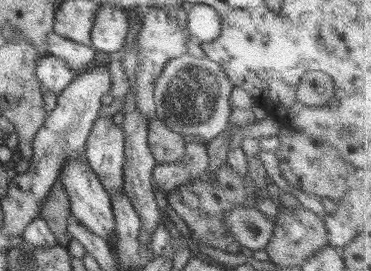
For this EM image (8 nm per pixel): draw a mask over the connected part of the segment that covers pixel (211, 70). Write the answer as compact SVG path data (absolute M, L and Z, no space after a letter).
M183 53L171 59L155 81L156 117L176 133L214 139L231 125L232 104L229 95L233 87L219 63L210 58L196 59Z

